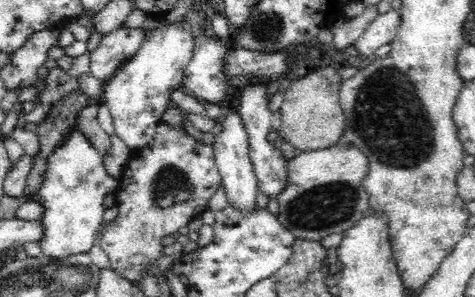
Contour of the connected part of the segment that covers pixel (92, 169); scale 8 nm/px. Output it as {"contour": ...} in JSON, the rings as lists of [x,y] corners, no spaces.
{"contour":[[[75,128],[48,158],[44,182],[33,198],[44,201],[44,232],[39,240],[41,255],[62,260],[66,256],[88,253],[96,243],[104,224],[104,197],[116,192],[119,179],[110,175],[103,156],[96,151],[90,139]]]}

